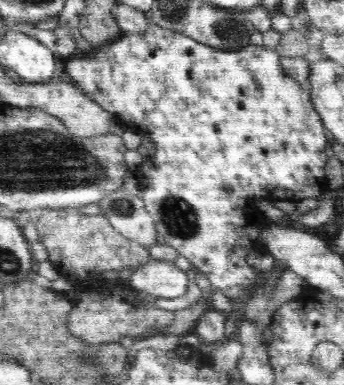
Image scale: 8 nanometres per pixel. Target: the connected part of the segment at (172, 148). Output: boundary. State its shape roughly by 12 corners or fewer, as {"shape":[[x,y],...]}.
{"shape":[[149,20],[65,61],[153,141],[158,236],[230,299],[251,199],[325,185],[310,95],[264,45]]}

